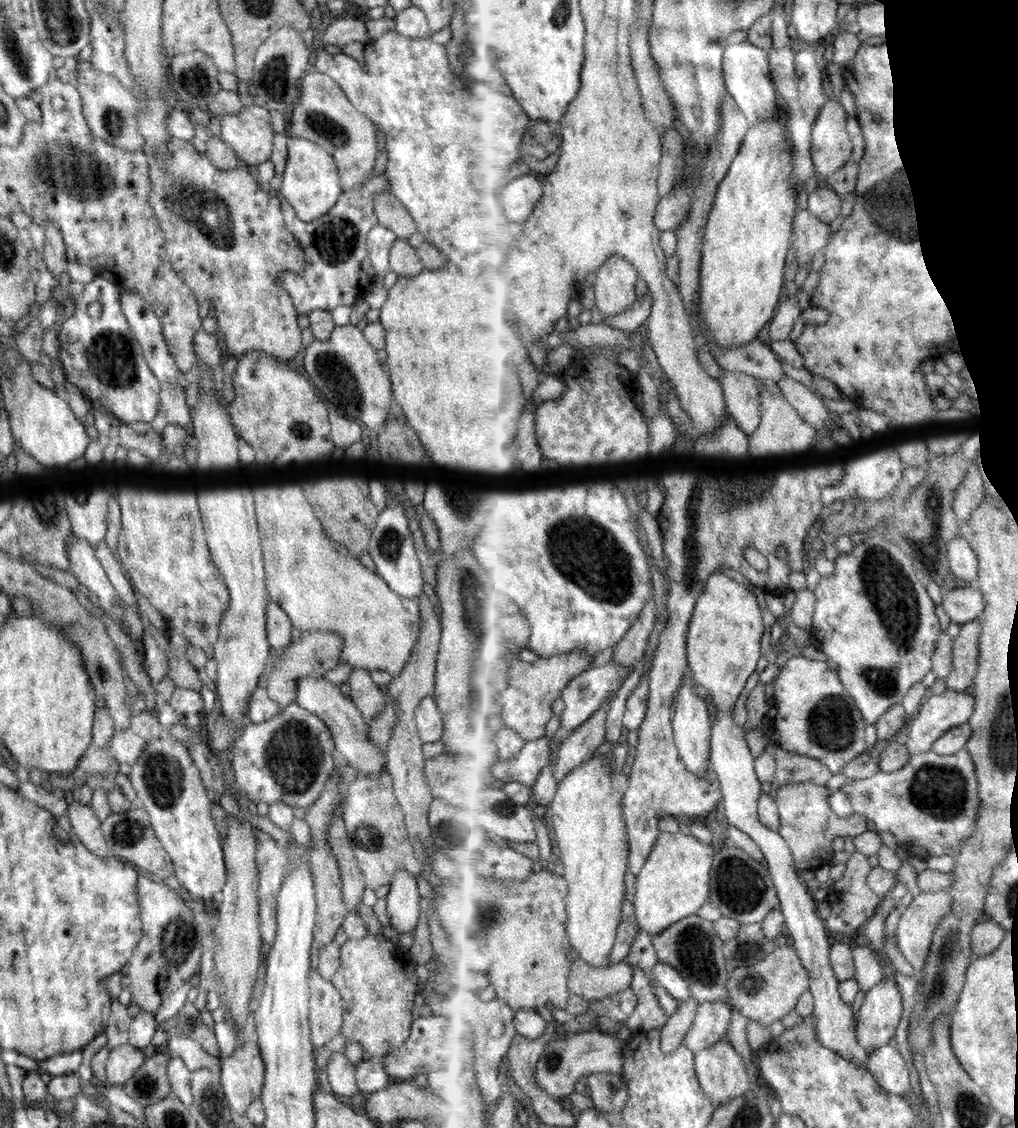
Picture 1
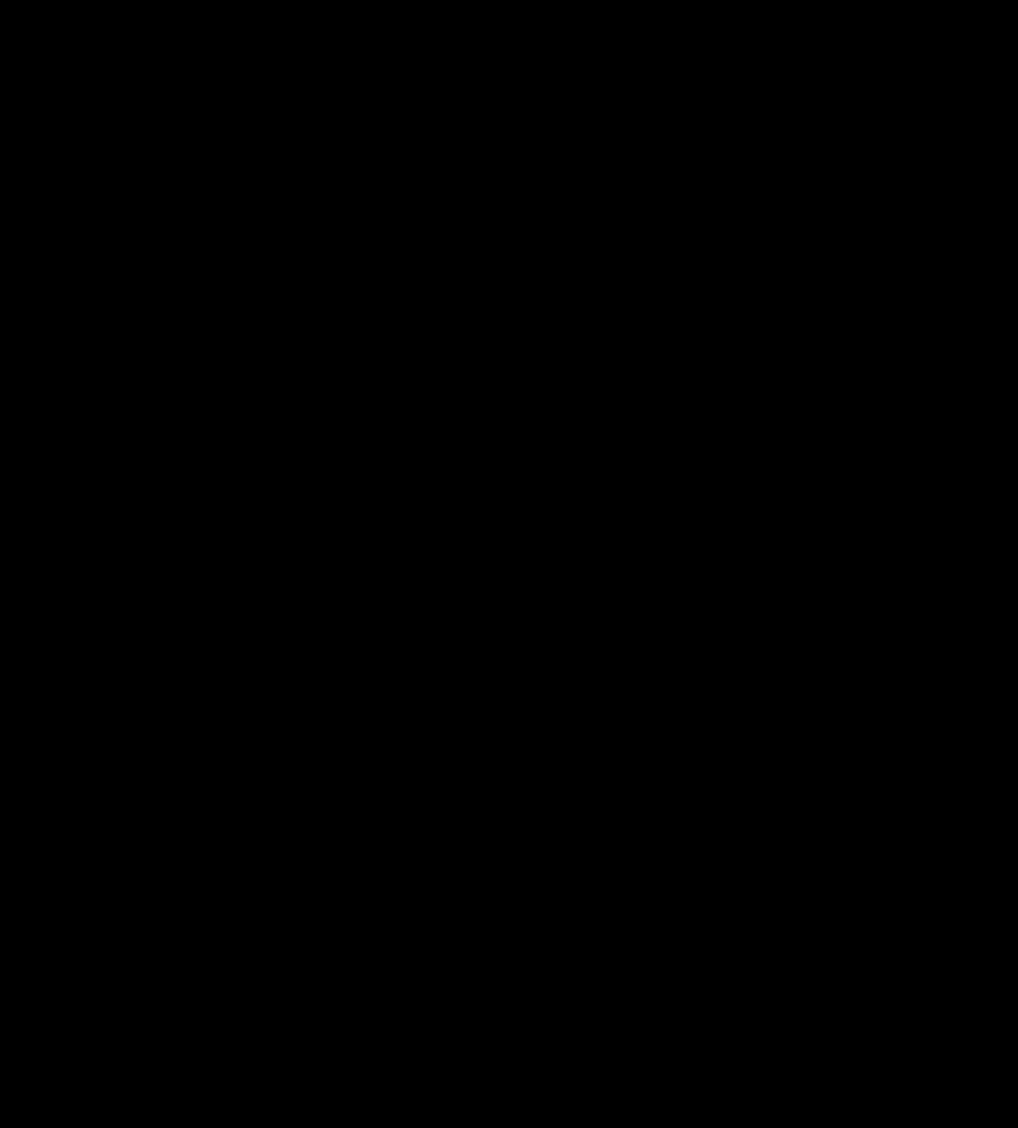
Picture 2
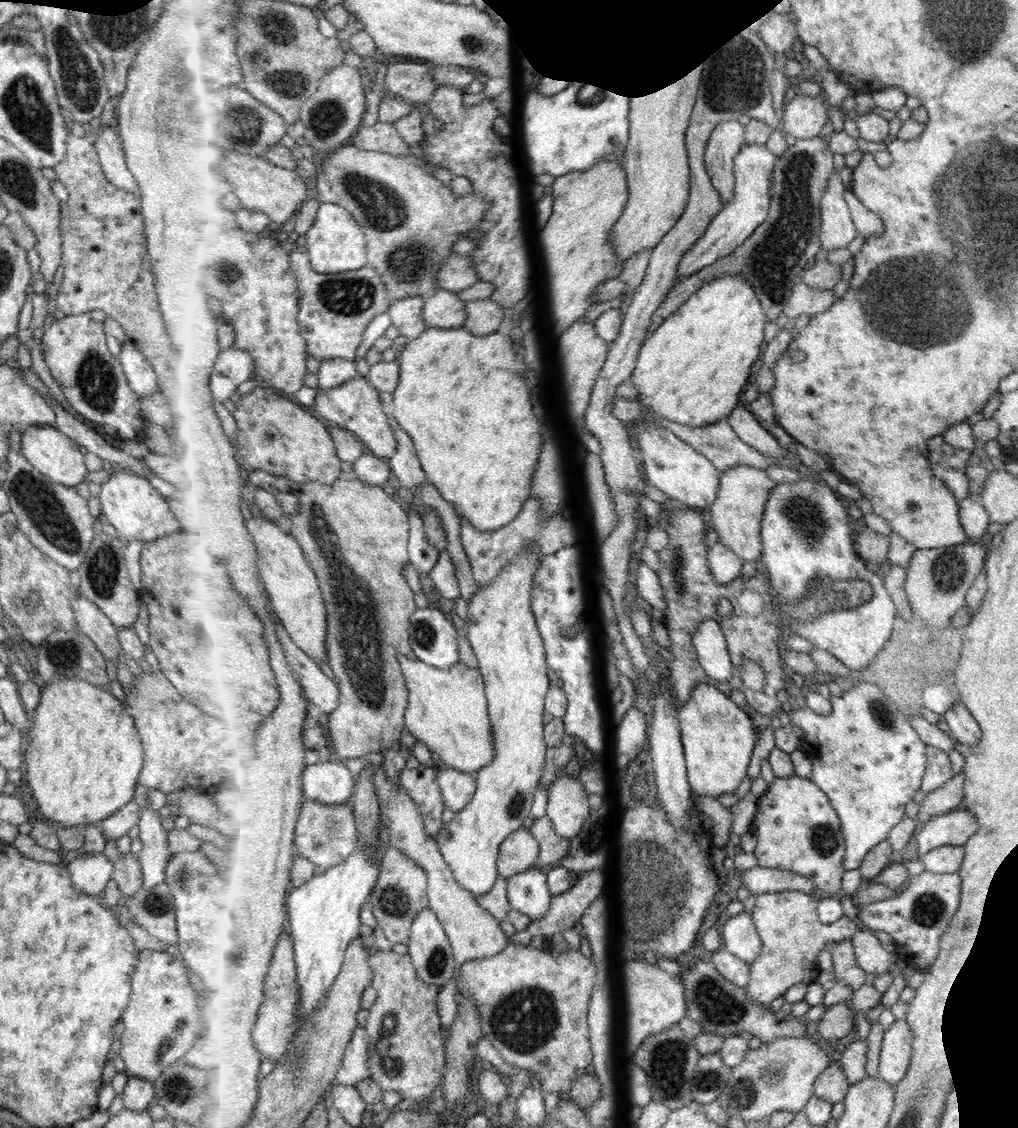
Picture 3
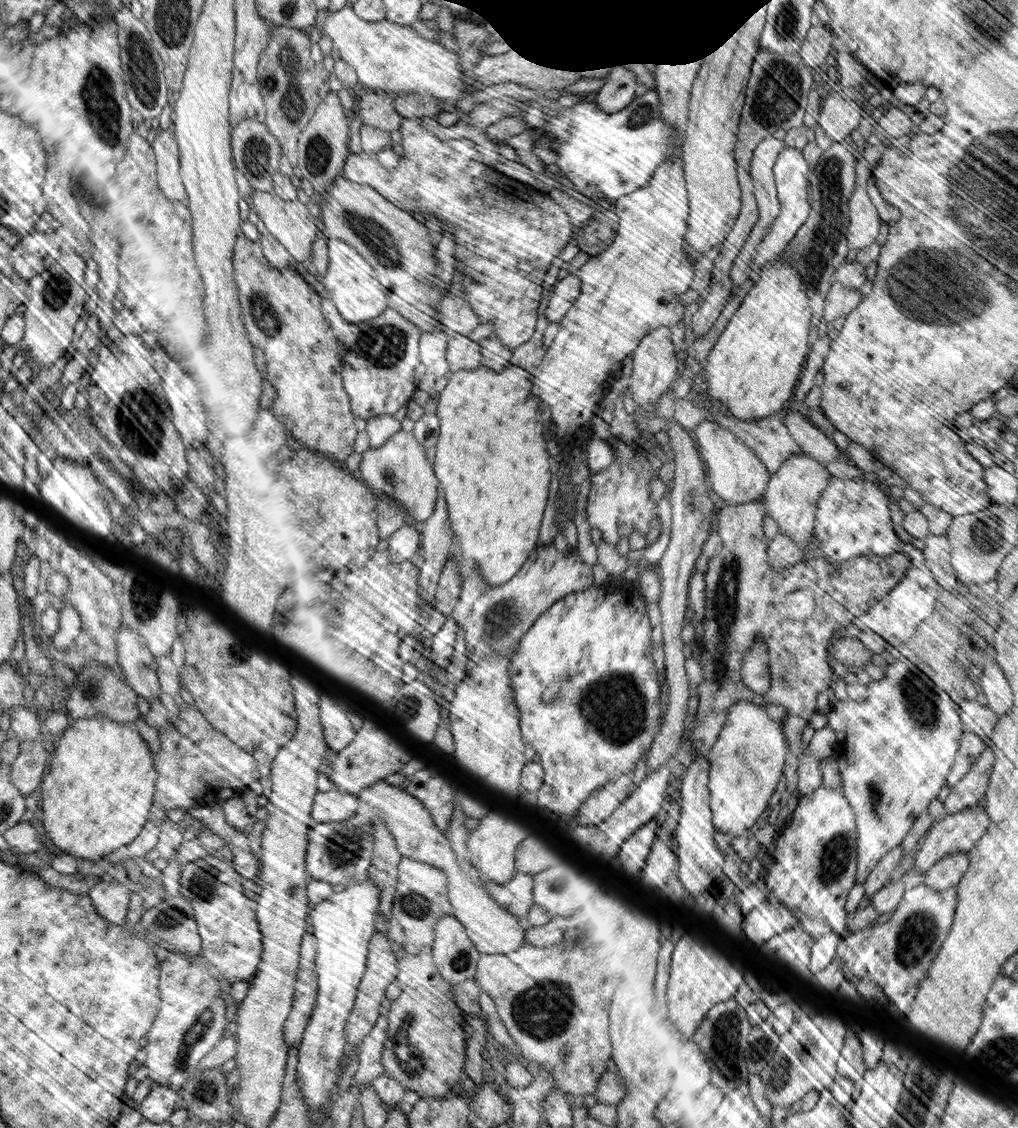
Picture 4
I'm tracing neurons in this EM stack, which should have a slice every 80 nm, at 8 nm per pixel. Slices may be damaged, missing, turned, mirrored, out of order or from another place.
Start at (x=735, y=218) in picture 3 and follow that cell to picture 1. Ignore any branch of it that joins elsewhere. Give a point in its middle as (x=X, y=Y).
(x=745, y=69)

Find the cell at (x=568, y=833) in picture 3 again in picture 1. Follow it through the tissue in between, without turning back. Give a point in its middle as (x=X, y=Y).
(x=529, y=692)

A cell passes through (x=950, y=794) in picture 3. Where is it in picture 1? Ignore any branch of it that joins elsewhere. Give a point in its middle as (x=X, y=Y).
(x=966, y=650)

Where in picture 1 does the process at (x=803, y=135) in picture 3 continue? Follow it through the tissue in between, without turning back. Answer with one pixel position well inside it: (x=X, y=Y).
(x=815, y=13)

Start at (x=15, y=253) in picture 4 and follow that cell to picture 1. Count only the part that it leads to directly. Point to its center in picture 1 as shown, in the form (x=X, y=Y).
(x=85, y=194)

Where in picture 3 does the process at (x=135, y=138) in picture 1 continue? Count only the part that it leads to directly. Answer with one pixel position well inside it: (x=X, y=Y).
(x=111, y=155)

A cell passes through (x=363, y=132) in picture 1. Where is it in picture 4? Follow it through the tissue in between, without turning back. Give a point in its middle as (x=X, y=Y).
(x=401, y=255)

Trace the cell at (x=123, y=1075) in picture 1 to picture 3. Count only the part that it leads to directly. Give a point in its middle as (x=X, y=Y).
(x=130, y=1126)

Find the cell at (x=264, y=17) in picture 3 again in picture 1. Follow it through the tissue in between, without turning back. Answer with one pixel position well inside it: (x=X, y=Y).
(x=256, y=0)

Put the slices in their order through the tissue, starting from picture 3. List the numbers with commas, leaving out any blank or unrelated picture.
3, 4, 1

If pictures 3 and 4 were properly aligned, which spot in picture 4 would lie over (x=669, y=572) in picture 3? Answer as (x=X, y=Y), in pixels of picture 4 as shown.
(x=720, y=585)

